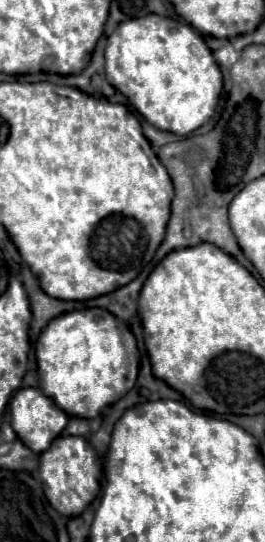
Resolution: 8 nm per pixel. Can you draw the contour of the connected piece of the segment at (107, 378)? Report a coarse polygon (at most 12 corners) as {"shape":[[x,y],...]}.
{"shape":[[99,309],[35,344],[42,392],[97,417],[134,387],[135,337]]}

